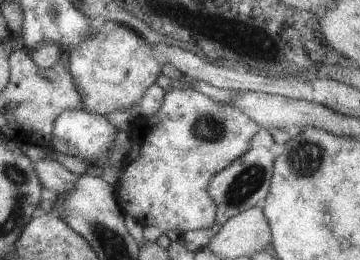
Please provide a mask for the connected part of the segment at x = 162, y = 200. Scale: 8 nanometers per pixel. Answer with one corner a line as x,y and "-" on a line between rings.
191,88
164,92
156,113
145,118
134,116
130,125
129,136
132,141
129,156
132,158
121,166
121,177
115,183
119,207
124,214
134,217
144,226
154,225
163,232
176,229
183,233
208,229
216,217
216,209
206,193
206,185
216,173
220,173
226,165
248,151
248,139
256,131
258,124
236,107
213,101

